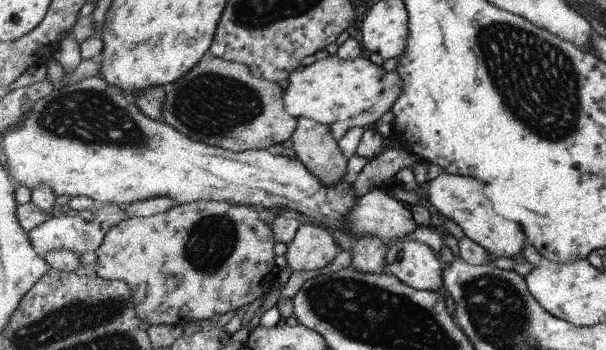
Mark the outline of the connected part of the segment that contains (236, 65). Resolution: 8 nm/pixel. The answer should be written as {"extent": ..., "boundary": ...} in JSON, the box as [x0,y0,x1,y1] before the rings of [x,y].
{"extent":[162,56,297,152],"boundary":[[[217,56],[200,61],[187,75],[166,86],[165,90],[162,105],[162,119],[165,123],[191,139],[226,150],[244,152],[249,149],[267,149],[290,139],[297,125],[297,120],[281,107],[281,85],[256,78],[245,64],[237,61],[227,61]]]}

